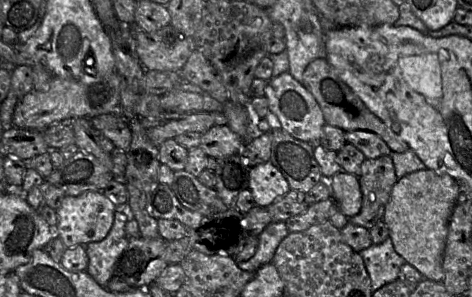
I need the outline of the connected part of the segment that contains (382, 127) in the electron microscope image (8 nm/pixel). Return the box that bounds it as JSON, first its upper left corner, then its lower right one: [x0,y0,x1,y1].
[302,58,409,152]

